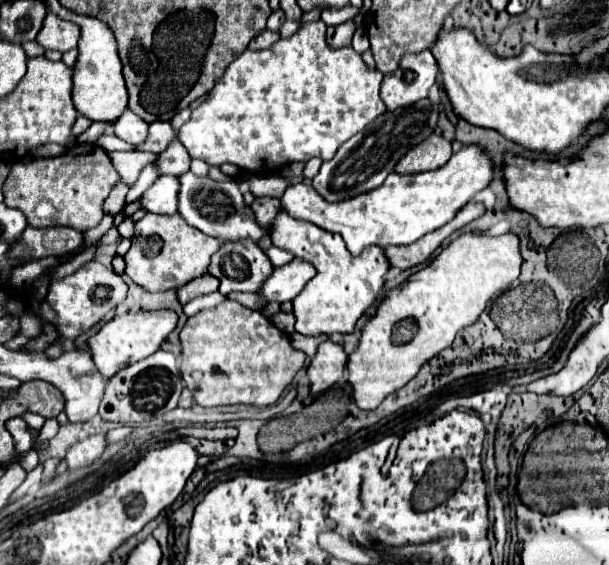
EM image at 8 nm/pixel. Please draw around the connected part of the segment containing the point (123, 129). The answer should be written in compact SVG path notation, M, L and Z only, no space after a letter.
M126 110L122 118L114 124L114 134L128 144L140 144L148 136L148 124L132 110Z

